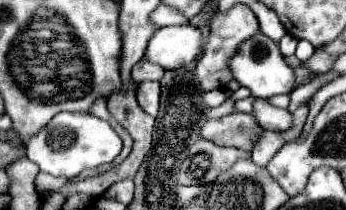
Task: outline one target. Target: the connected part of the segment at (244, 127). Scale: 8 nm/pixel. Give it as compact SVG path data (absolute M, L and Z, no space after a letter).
M228 114L218 120L210 120L202 128L202 138L218 144L218 146L234 146L242 150L252 150L254 140L258 138L262 128L254 122L252 114Z

